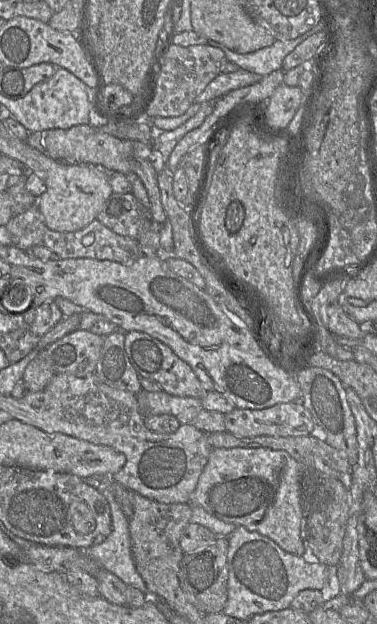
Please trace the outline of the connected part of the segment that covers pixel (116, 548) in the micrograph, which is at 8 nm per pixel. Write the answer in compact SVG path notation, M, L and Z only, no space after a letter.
M112 482L109 487L108 483L100 483L97 490L104 495L109 504L112 530L102 543L85 549L85 554L116 575L126 585L147 593L146 584L133 560L128 518L115 500Z

